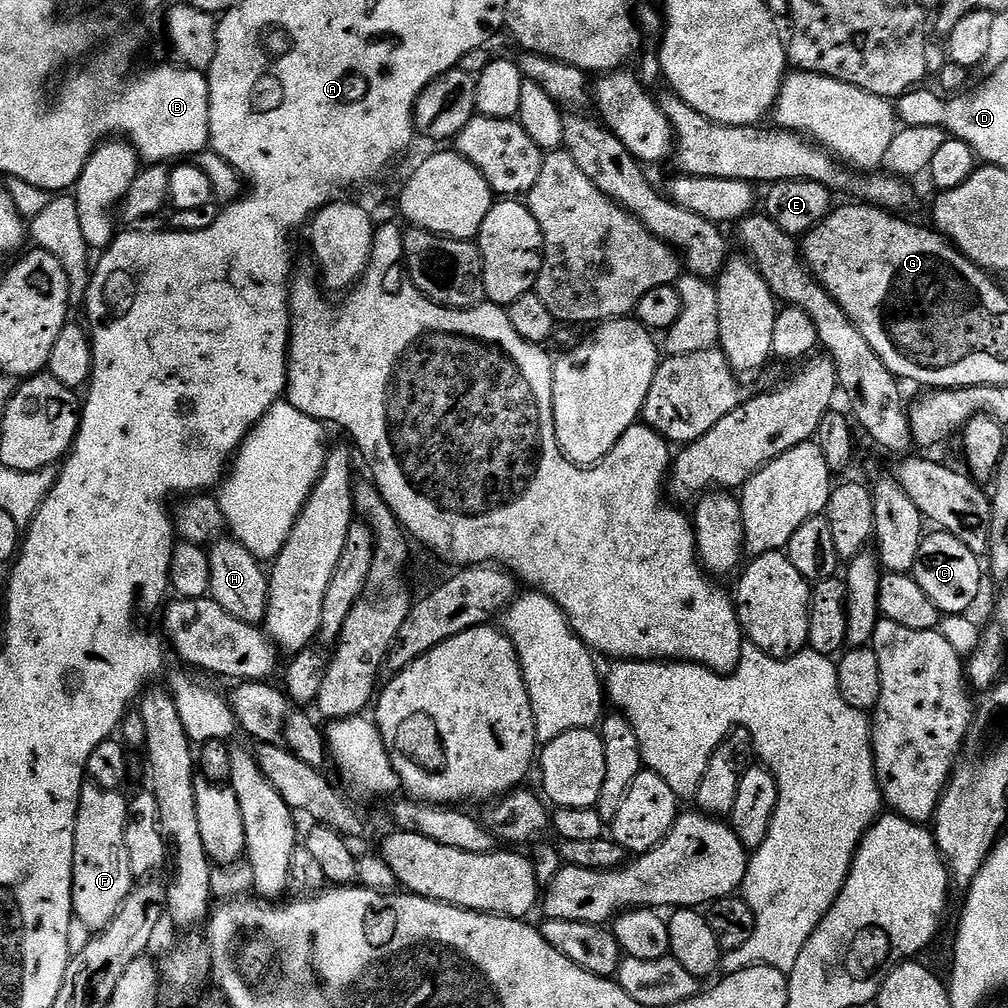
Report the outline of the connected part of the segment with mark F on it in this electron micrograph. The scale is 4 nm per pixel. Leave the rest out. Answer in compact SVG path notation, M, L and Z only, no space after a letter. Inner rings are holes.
M86 786L80 792L80 805L76 815L74 838L74 866L72 867L72 910L91 930L101 930L118 914L134 885L132 852L126 850L126 826L128 825L128 800L120 797L119 791Z

